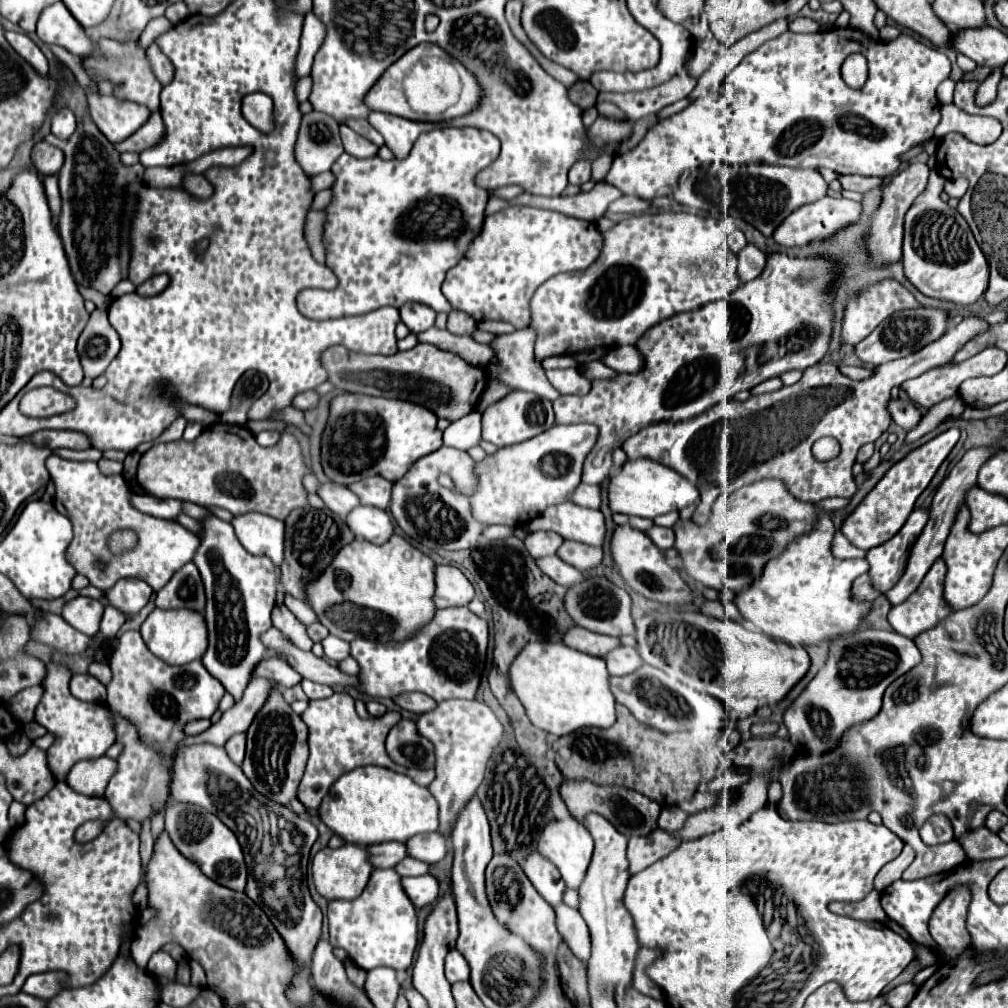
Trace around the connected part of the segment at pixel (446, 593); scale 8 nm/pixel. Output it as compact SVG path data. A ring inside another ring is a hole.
M436 565L436 595L434 603L438 609L468 605L474 597L472 583L454 565Z

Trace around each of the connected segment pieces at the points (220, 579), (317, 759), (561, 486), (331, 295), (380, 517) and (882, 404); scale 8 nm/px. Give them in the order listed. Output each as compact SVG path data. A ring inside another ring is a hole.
M208 515L200 519L200 525L200 547L196 549L194 563L200 569L206 587L204 617L210 633L210 645L202 657L202 663L238 703L244 687L250 681L254 665L266 655L260 633L272 627L270 611L276 605L278 575L268 557L250 555L240 545L230 523Z
M334 693L328 699L320 701L310 701L308 709L300 715L302 721L308 727L308 743L310 743L310 761L306 765L306 773L300 781L298 787L298 799L304 803L308 811L316 811L324 795L328 793L330 785L346 771L360 767L360 765L378 765L386 767L398 773L404 773L412 777L418 785L428 787L434 779L434 771L422 771L422 769L406 769L402 765L396 765L386 749L384 749L384 739L388 735L388 729L400 719L398 711L390 711L382 715L380 719L360 719L356 709L354 709L354 699L348 693Z
M578 423L578 425L554 425L548 431L526 439L524 443L518 443L516 447L502 447L492 455L486 455L482 461L476 463L476 491L470 497L472 503L472 515L480 523L486 525L508 525L508 527L520 527L526 525L528 519L536 519L544 513L546 507L558 505L568 501L568 495L578 487L580 475L582 475L582 463L590 449L596 443L598 429L590 423Z
M442 127L442 129L434 129L432 133L422 133L416 141L416 145L412 147L410 155L406 159L402 159L400 163L394 161L384 161L380 157L370 157L370 159L356 159L348 153L340 155L340 159L336 159L336 163L332 165L332 173L336 175L336 183L330 189L332 191L332 201L326 207L326 223L324 223L324 249L326 249L326 265L338 275L338 287L334 291L328 293L310 293L310 297L298 297L298 309L302 315L310 317L310 319L330 319L330 317L344 317L344 315L360 315L360 313L368 313L372 309L384 307L384 305L392 305L392 307L402 307L408 301L418 301L424 305L430 305L434 311L444 311L448 313L452 307L448 303L448 299L442 295L440 285L446 277L446 271L450 267L454 267L462 255L466 253L468 245L472 243L472 239L480 233L482 223L484 223L484 207L486 201L490 197L490 193L482 187L478 187L474 183L474 175L478 171L482 171L484 167L488 167L500 153L500 141L490 133L490 131L482 131L482 129L474 129L474 127Z
M354 507L348 517L346 517L348 527L352 527L352 533L358 539L370 541L370 543L386 543L394 529L392 529L392 519L388 515L388 511L376 509L376 507Z
M966 317L962 323L950 327L938 341L908 357L878 365L872 375L862 381L844 377L834 363L818 363L808 367L798 383L782 387L780 391L752 395L742 403L726 399L694 419L678 423L664 421L644 427L644 431L626 439L622 449L628 459L648 457L678 471L700 491L700 503L692 515L694 523L708 521L718 495L732 493L760 479L780 479L788 487L788 493L800 501L816 503L828 497L848 499L856 493L852 465L858 449L876 441L892 423L886 411L890 389L932 367L946 365L954 353L974 335L982 333L984 327L988 327L986 321ZM826 435L836 437L842 451L836 459L822 463L814 459L812 445Z

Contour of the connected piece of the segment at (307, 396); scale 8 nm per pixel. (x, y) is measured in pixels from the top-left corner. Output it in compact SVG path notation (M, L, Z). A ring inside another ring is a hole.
M304 391L304 393L296 395L296 399L292 401L292 407L306 411L306 409L316 407L316 403L318 403L318 395L314 391Z

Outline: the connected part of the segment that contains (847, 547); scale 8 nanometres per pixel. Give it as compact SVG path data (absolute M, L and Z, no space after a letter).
M836 531L832 541L832 555L838 559L852 559L852 557L866 557L866 553L858 547L854 547L840 531Z

